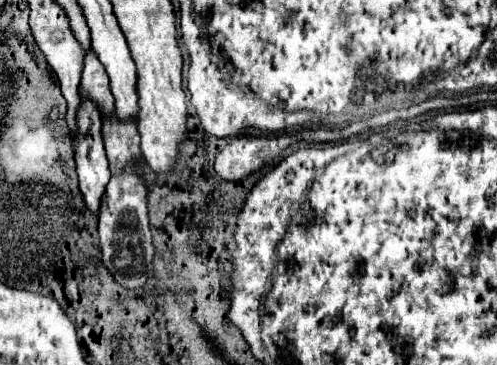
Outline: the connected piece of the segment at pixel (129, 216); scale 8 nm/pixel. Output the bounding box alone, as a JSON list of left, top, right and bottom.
[98,175,156,291]

